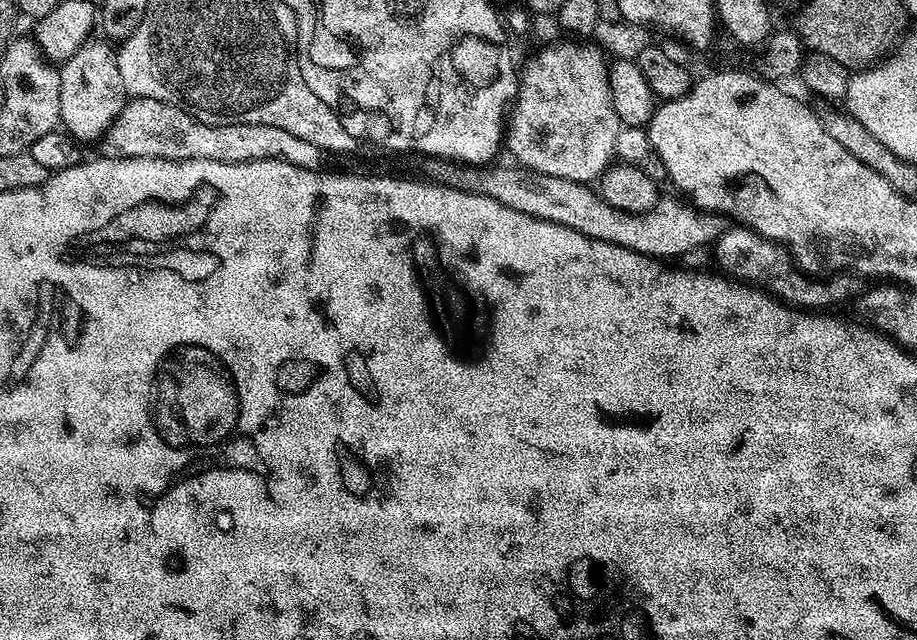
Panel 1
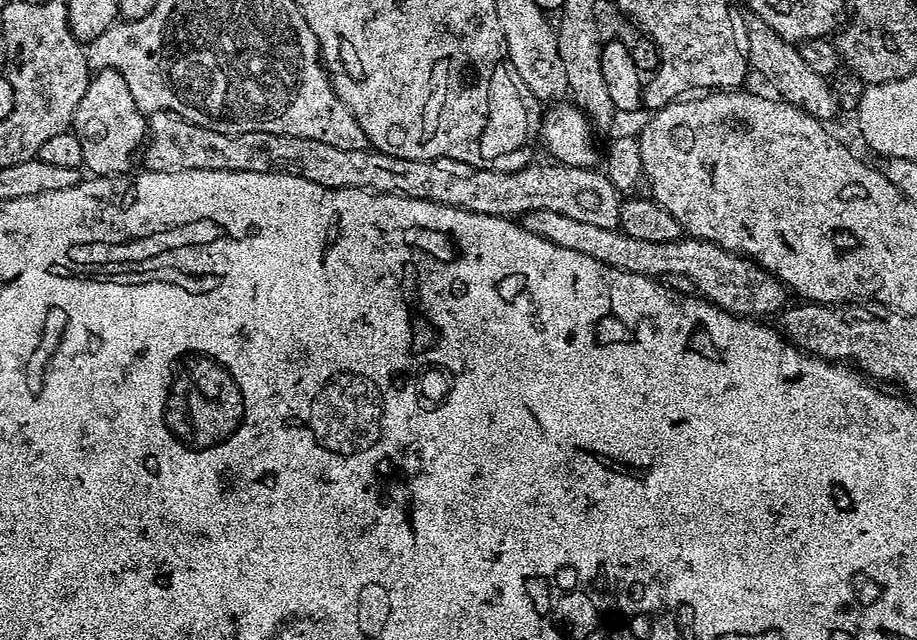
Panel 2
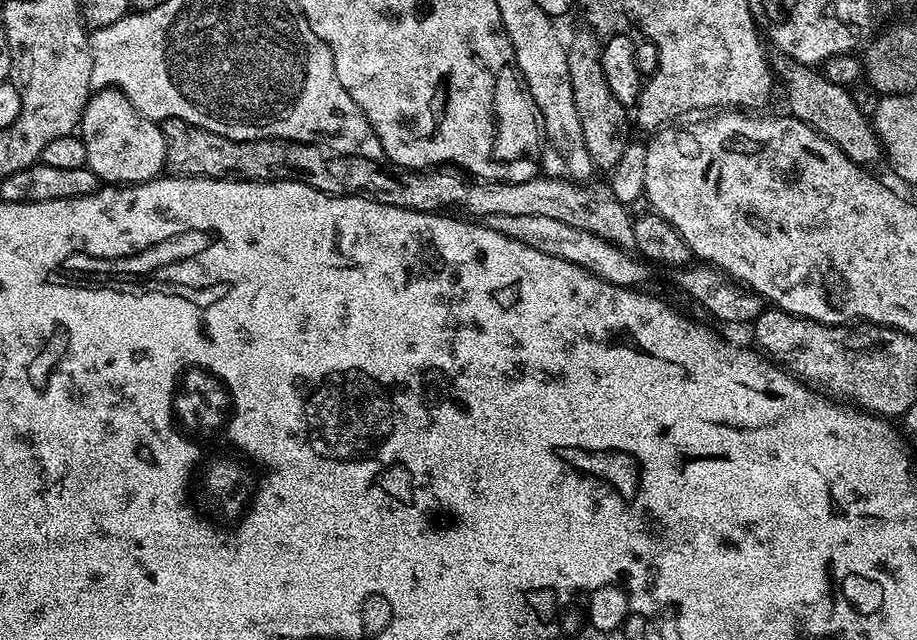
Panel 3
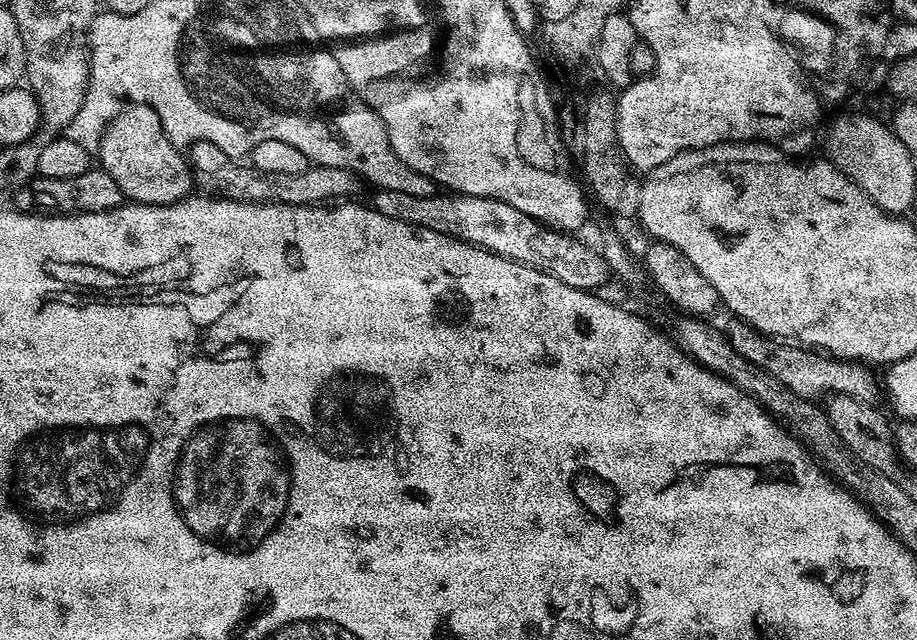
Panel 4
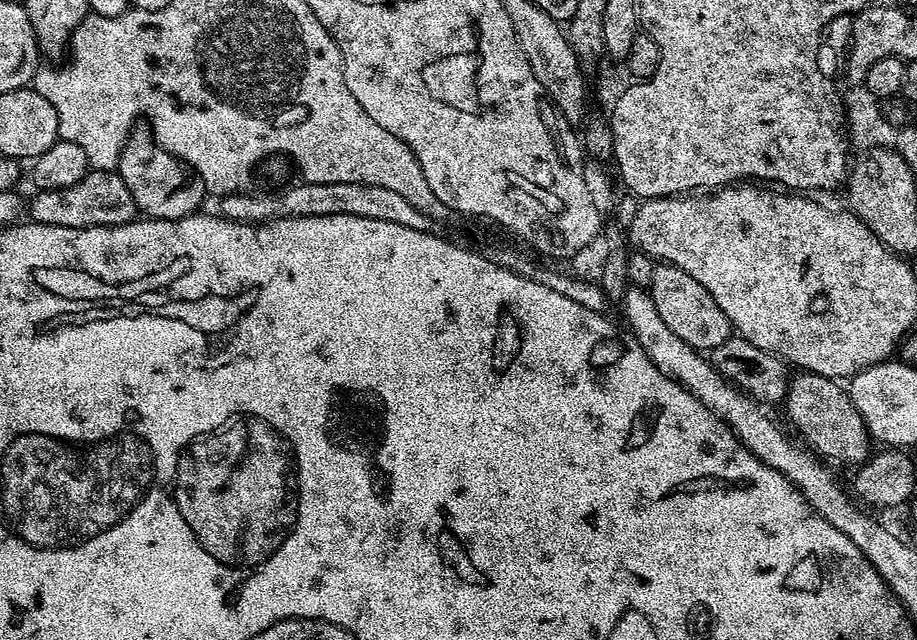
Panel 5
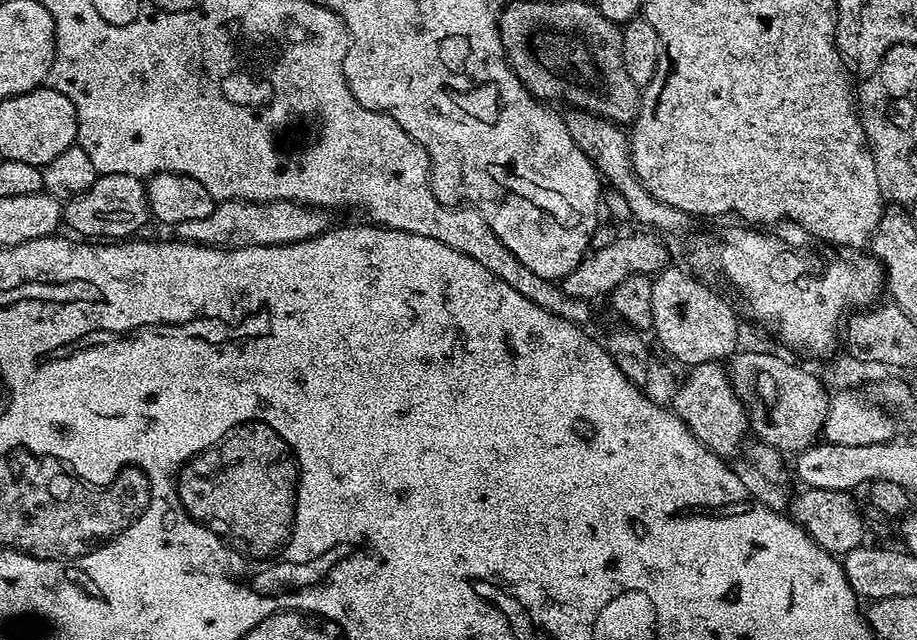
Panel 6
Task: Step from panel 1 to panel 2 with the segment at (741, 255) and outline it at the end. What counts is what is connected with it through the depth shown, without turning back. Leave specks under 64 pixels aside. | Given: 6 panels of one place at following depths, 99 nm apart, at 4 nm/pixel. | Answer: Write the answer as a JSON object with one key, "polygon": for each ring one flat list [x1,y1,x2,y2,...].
{"polygon":[[545,208,537,212,525,212,522,223,526,230,558,246,590,254,590,258,598,258,604,264,627,272,653,278,685,276,703,299,741,318,768,318,771,312,779,313,789,303,789,289,784,287,777,276,760,267,755,260,728,252,720,244,712,244,708,240,681,238,676,243,642,242,638,238,630,238,623,230,578,222,574,218,566,218,566,214,554,214,554,210]]}

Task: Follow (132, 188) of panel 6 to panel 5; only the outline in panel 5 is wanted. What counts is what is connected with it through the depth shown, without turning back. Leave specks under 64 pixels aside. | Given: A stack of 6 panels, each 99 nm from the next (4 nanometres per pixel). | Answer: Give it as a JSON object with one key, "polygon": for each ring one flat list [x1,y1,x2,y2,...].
{"polygon":[[89,170,82,182,74,182,69,188,45,188,35,193,32,205,27,205,31,219,37,224,53,224,54,226,70,226,83,228,85,226,111,226,127,224,129,220,137,219,138,209,134,202,134,194,122,182,119,171]]}

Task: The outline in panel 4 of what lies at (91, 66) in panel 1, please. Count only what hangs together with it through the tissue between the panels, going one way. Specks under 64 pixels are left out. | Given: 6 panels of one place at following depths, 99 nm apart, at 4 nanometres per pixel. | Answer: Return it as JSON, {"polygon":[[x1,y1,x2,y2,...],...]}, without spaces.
{"polygon":[[129,103,104,126,98,153,99,167,118,182,129,201,138,204,173,204,194,188,194,173,179,147,164,133,158,114,148,104]]}

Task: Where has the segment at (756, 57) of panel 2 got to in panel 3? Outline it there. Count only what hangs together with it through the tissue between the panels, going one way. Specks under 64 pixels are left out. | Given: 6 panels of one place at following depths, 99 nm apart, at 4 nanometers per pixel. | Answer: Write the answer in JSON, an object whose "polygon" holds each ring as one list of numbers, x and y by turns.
{"polygon":[[785,59,784,65,778,68,778,76,788,83,787,111,796,119,806,122,815,132,822,135,834,146,846,154,854,163,861,166,872,166,872,163,882,156,882,141,877,135,873,121,854,106,851,91,845,85,829,80,823,71,815,67,798,64,794,60]]}

